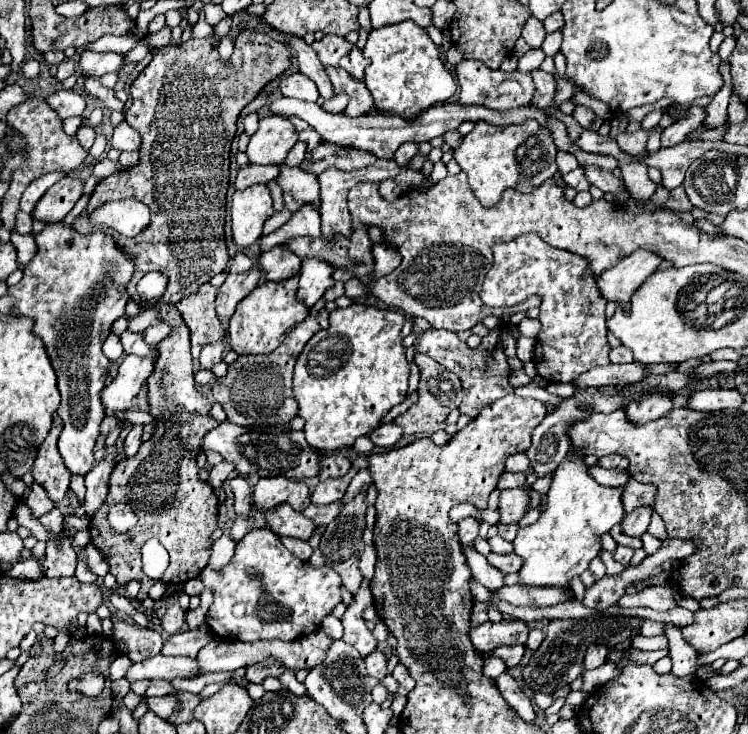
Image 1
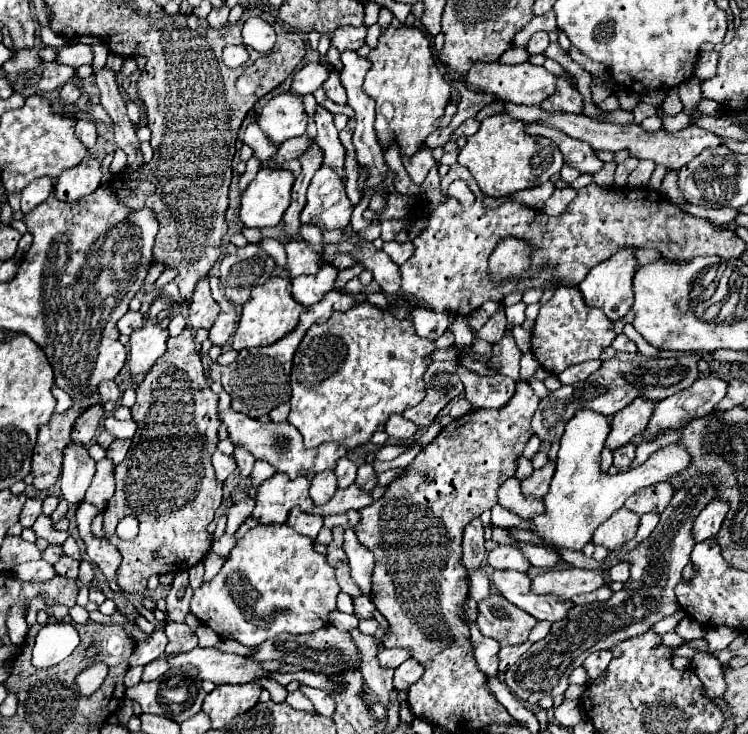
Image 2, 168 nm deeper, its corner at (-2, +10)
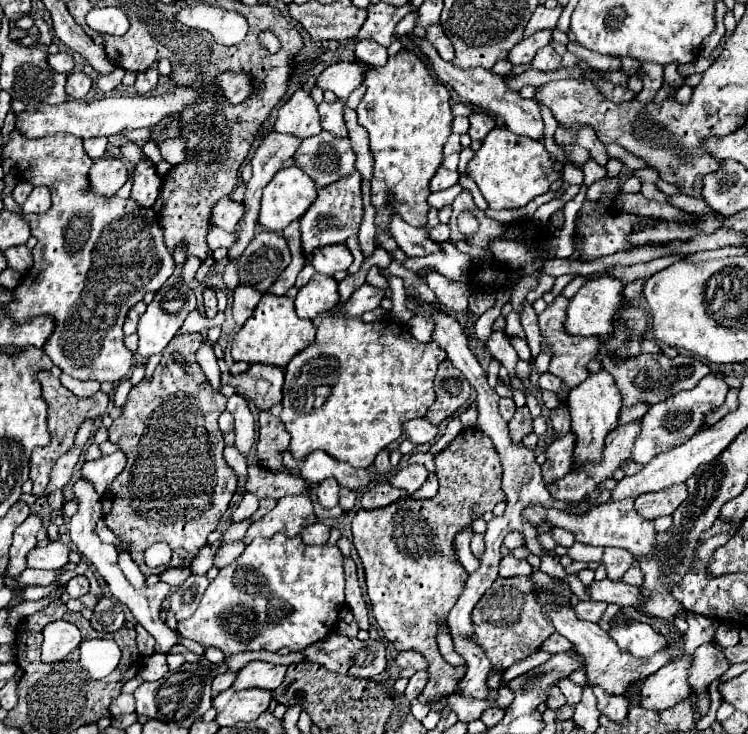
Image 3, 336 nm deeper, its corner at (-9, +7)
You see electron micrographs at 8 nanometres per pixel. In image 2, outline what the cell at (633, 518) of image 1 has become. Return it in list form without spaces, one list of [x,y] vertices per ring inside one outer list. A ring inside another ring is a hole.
[[[622,507],[594,531],[592,543],[602,545],[608,551],[616,551],[624,543],[634,539],[638,531],[638,521],[640,521],[640,515]]]

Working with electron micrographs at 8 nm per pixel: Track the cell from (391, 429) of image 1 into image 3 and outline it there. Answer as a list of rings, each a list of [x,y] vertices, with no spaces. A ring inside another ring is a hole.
[[[415,418],[415,420],[411,420],[409,424],[405,424],[403,426],[403,432],[407,434],[407,438],[411,440],[411,442],[415,442],[415,444],[429,444],[429,442],[433,442],[435,438],[437,438],[437,426],[433,426],[431,422],[427,422],[425,418]]]

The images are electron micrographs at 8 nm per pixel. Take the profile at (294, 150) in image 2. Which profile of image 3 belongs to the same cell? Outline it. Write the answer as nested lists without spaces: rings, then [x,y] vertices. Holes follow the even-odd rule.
[[[325,130],[299,144],[295,162],[315,180],[317,188],[333,184],[355,170],[355,154],[349,140],[335,138]]]

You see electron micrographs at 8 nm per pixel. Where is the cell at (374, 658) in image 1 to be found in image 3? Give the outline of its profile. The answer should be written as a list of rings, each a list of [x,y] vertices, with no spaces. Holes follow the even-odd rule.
[[[407,650],[407,652],[399,652],[395,656],[395,662],[399,668],[413,668],[413,670],[427,670],[427,660],[415,652],[415,650]]]

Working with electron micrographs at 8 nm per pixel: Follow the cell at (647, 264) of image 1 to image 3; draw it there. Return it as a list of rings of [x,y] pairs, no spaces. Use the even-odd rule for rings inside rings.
[[[599,276],[589,280],[569,302],[565,330],[577,336],[607,336],[611,324],[615,324],[615,312],[623,304],[623,282],[615,276]]]

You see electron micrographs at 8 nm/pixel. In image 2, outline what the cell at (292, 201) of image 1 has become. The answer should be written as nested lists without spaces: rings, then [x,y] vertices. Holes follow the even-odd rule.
[[[322,165],[308,187],[308,201],[300,213],[300,221],[322,229],[344,229],[350,225],[352,209],[344,179],[328,169],[328,165]]]

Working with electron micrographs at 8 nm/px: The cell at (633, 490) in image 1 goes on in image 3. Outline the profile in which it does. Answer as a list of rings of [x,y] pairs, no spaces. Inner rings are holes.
[[[677,484],[677,486],[665,488],[665,490],[643,494],[639,498],[635,498],[635,510],[639,512],[639,516],[643,516],[647,520],[655,520],[659,516],[673,514],[685,498],[687,498],[687,486]]]

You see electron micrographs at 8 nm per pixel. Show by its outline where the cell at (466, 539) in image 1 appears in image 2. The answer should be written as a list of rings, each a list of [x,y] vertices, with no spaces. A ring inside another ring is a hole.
[[[472,519],[466,529],[464,529],[464,539],[462,539],[462,547],[464,547],[464,557],[462,563],[466,569],[474,571],[478,567],[482,567],[482,561],[486,557],[486,549],[484,549],[484,527],[480,523],[480,519]]]

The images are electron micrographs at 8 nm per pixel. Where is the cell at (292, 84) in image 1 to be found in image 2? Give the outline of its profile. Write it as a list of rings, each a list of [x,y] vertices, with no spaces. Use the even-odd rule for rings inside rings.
[[[308,63],[306,67],[302,67],[292,81],[292,93],[304,97],[308,93],[314,93],[318,87],[322,87],[322,83],[328,79],[330,71],[326,65],[322,63]]]

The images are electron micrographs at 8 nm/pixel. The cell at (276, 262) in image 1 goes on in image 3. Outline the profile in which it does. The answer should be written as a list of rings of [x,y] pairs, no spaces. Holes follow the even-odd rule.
[[[345,244],[323,246],[311,254],[311,266],[325,276],[333,276],[339,270],[347,270],[353,262],[353,256]]]

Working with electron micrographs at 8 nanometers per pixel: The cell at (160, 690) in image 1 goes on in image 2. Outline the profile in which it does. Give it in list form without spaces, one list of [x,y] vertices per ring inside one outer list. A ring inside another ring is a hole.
[[[154,659],[152,663],[148,663],[148,665],[144,667],[142,681],[154,681],[154,679],[158,679],[160,675],[164,675],[168,669],[170,669],[168,661],[164,661],[164,659]]]

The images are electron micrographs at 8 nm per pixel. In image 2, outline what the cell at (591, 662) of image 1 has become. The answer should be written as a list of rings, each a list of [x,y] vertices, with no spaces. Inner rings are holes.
[[[596,651],[596,653],[592,653],[586,661],[584,661],[584,669],[586,669],[586,673],[588,673],[588,685],[594,685],[598,679],[602,679],[604,677],[604,669],[608,667],[608,663],[610,663],[610,659],[612,659],[612,653],[610,651]]]

